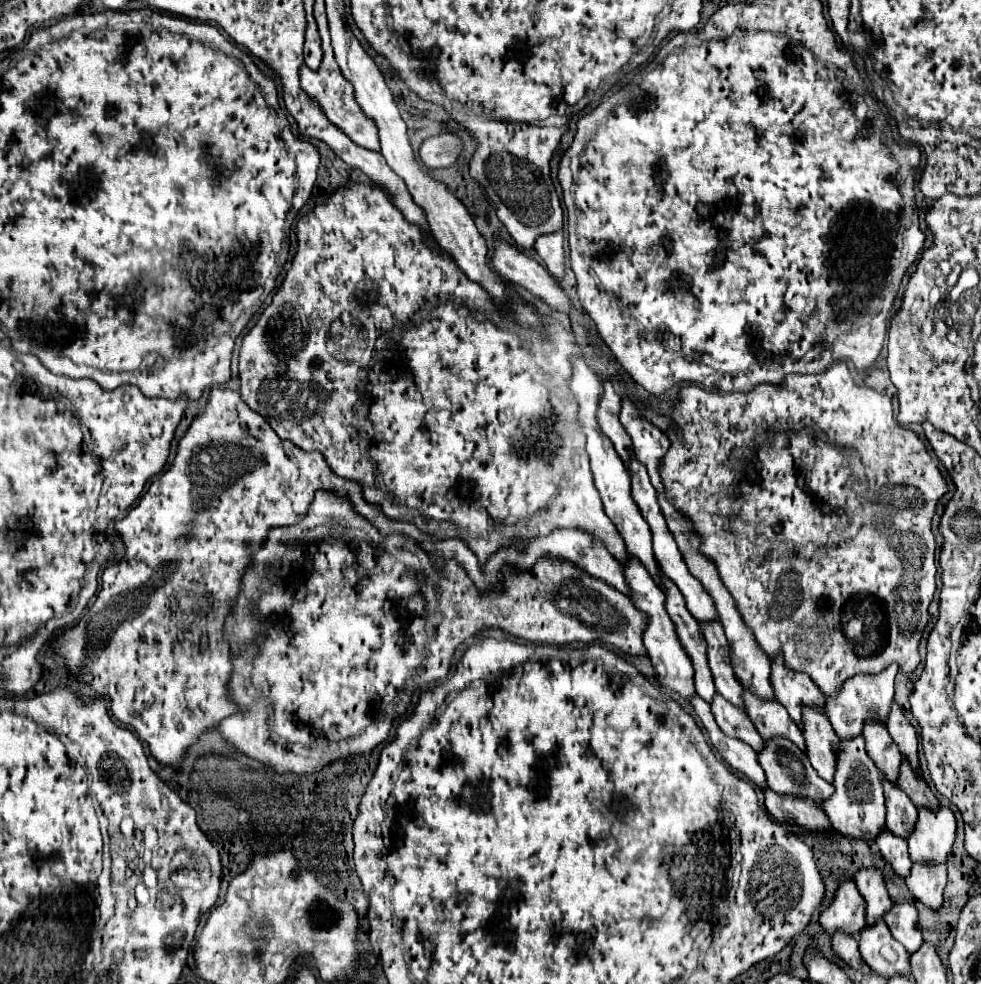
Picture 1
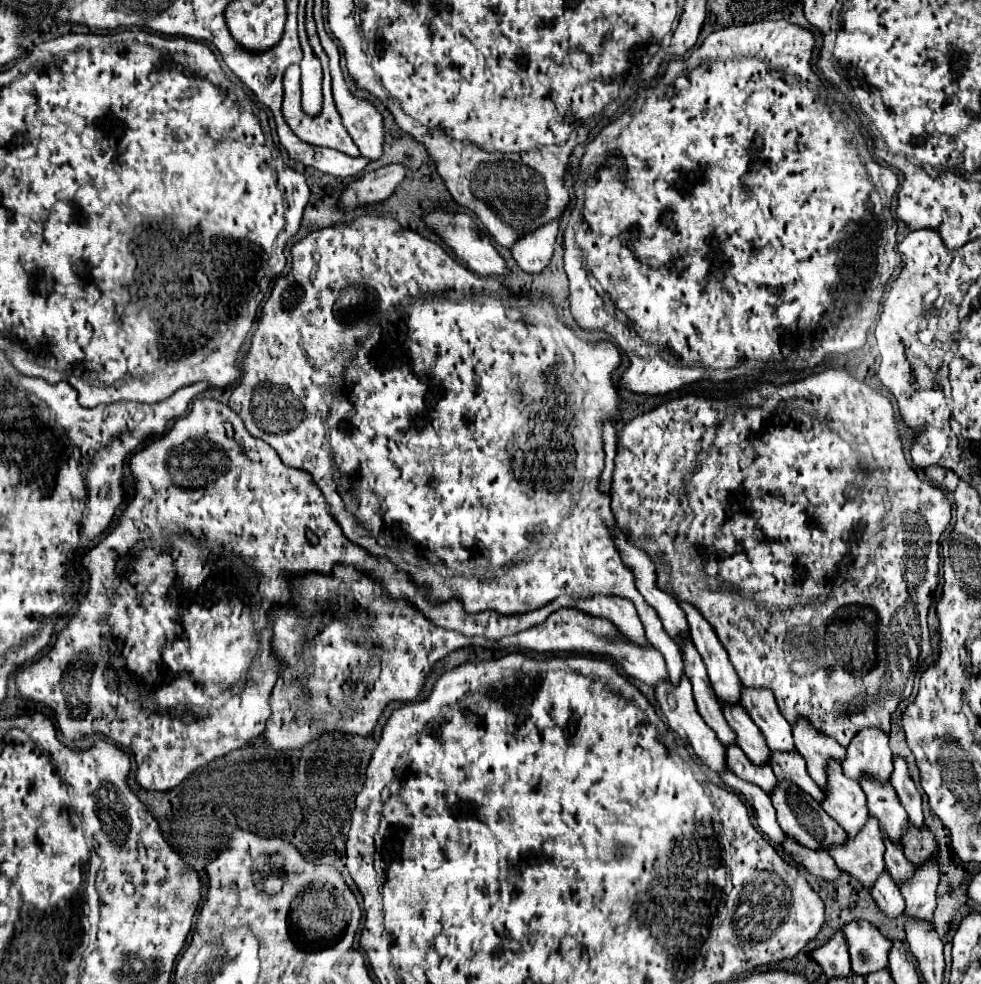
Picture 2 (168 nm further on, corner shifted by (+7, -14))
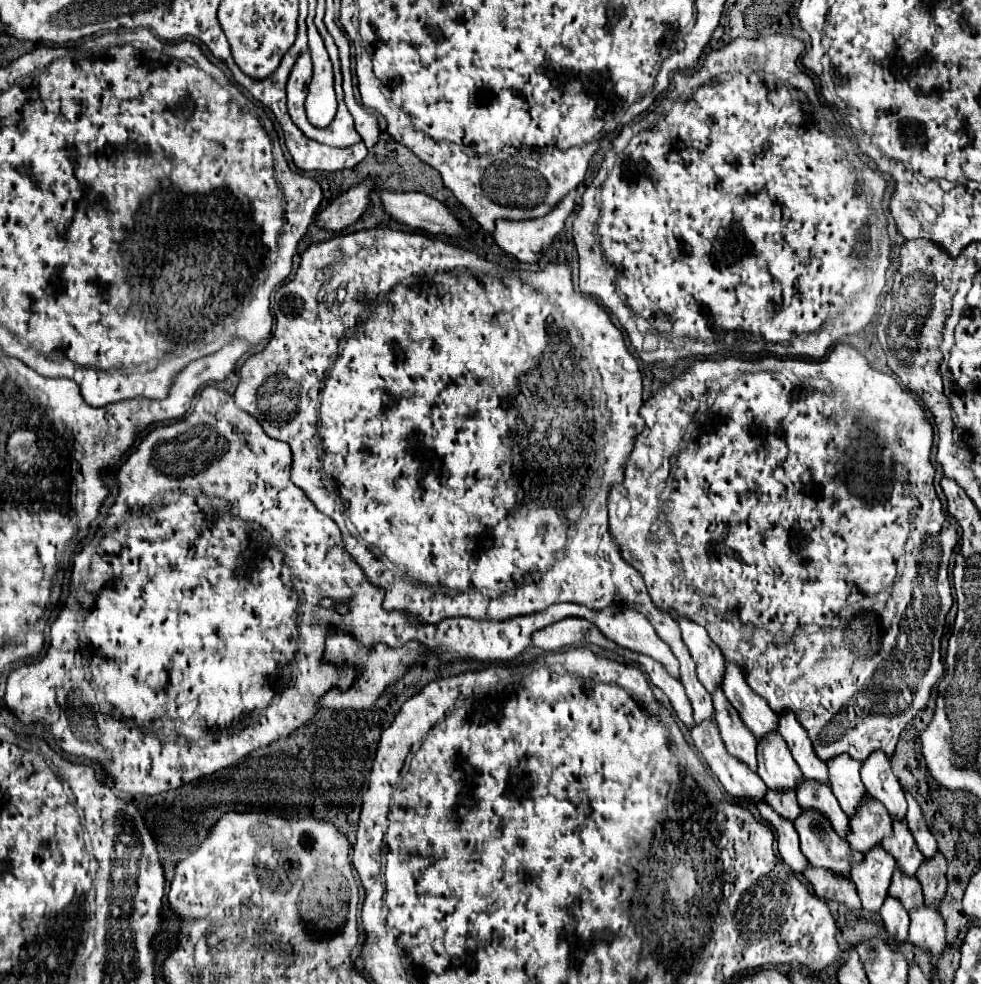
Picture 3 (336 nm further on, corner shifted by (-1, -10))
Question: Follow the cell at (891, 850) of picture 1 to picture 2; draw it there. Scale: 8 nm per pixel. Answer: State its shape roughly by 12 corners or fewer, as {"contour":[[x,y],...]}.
{"contour":[[886,871],[874,883],[872,897],[886,917],[900,917],[904,899]]}

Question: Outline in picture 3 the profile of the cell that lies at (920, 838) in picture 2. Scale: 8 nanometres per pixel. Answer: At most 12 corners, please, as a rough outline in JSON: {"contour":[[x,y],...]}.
{"contour":[[940,851],[916,871],[924,903],[938,907],[946,893],[946,859]]}

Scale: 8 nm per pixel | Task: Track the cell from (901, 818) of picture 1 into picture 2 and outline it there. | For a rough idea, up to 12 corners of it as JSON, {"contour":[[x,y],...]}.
{"contour":[[888,839],[884,853],[886,871],[898,885],[912,877],[900,845]]}

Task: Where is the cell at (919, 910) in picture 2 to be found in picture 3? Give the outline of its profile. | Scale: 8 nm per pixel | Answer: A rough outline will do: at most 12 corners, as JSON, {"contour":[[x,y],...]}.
{"contour":[[936,907],[910,913],[908,939],[940,957],[944,919]]}

